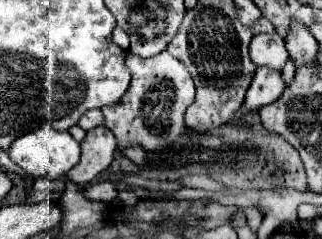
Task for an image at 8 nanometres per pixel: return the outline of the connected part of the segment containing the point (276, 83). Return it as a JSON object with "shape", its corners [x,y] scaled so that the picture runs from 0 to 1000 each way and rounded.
{"shape":[[[829,276],[798,285],[748,460],[761,460],[761,452],[798,460],[811,444],[829,444],[829,435],[854,427],[879,393],[879,377],[885,377],[885,343],[879,343],[879,310],[866,293],[829,293]]]}

